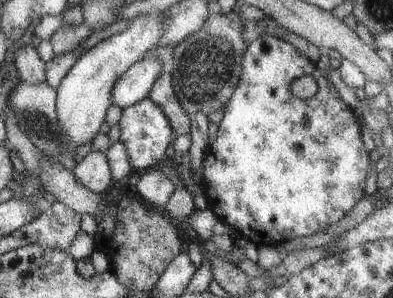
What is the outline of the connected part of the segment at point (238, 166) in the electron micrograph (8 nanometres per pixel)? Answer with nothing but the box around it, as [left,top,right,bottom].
[202,35,374,247]

